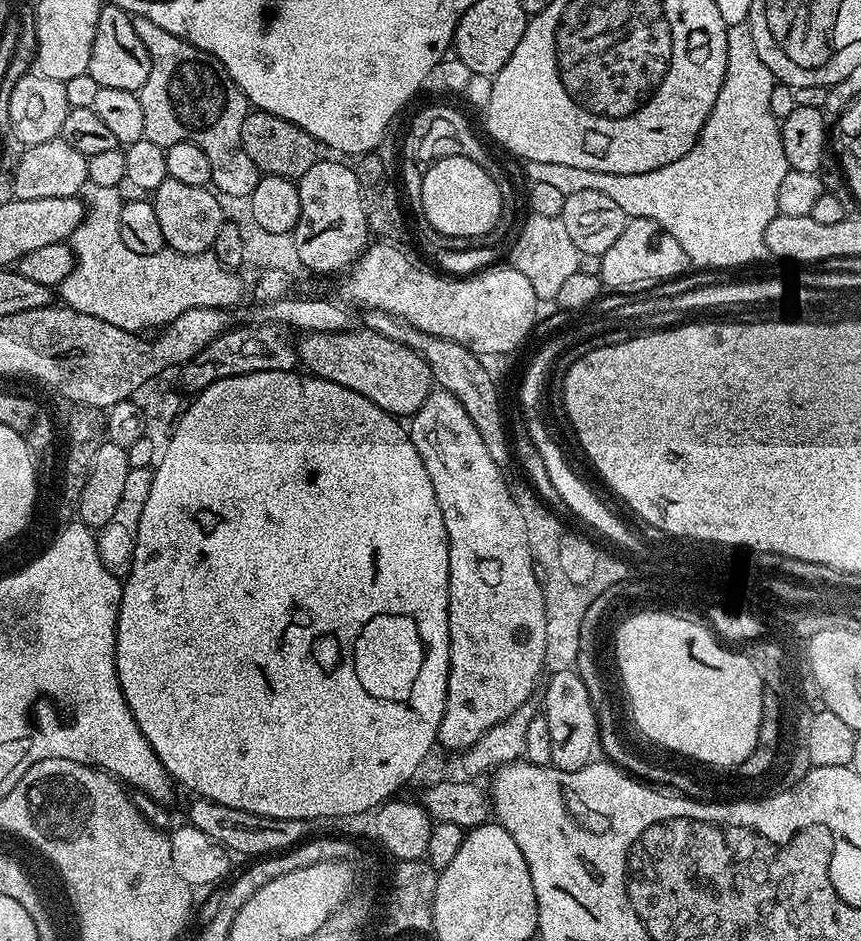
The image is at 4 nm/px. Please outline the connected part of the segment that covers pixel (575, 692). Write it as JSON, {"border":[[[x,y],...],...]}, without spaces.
{"border":[[[558,670],[551,673],[547,680],[543,685],[542,714],[546,718],[546,726],[550,726],[551,767],[563,772],[582,770],[593,763],[595,756],[592,755],[598,752],[600,743],[600,723],[591,704],[590,690],[586,690],[586,682],[582,682],[580,673],[575,670]]]}

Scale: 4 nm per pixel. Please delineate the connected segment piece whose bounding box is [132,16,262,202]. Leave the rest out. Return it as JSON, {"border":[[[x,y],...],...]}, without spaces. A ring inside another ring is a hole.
{"border":[[[132,16],[132,25],[150,58],[150,74],[138,93],[146,121],[144,139],[165,149],[174,142],[194,142],[210,158],[211,187],[221,197],[233,196],[236,202],[251,197],[262,174],[240,146],[242,122],[250,111],[244,91],[230,78],[224,63],[209,52],[162,30],[150,18]]]}

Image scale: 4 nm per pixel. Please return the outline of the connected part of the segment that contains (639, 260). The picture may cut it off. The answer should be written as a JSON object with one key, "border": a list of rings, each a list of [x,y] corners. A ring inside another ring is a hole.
{"border":[[[646,218],[629,219],[622,234],[601,258],[600,283],[608,288],[632,288],[635,284],[651,284],[673,280],[689,271],[686,250],[658,222]]]}

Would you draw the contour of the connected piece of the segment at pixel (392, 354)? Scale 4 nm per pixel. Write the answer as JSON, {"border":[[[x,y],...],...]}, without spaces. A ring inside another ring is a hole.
{"border":[[[349,330],[344,332],[320,333],[309,332],[300,336],[298,343],[298,360],[305,364],[307,371],[313,376],[319,376],[322,380],[338,382],[338,386],[346,386],[346,390],[354,390],[362,394],[362,398],[370,398],[382,410],[397,418],[411,418],[426,402],[426,398],[434,391],[432,371],[425,360],[410,346],[402,342],[394,342],[394,338],[386,338],[377,332],[367,330]]]}

